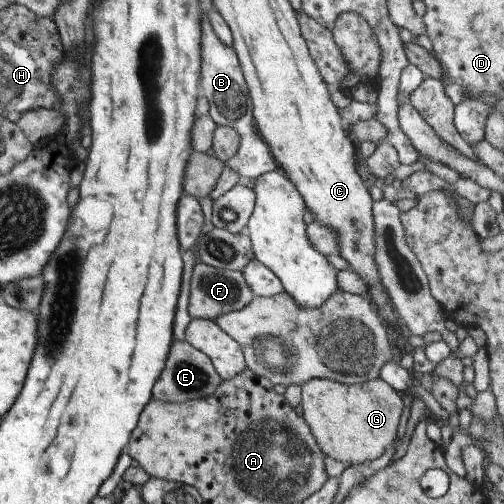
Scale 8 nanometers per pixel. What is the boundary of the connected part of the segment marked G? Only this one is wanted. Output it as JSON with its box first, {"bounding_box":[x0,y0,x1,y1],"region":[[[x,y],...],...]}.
{"bounding_box":[300,378,402,466],"region":[[[377,378],[354,385],[311,379],[300,385],[301,416],[323,454],[350,466],[379,458],[402,426],[402,398]]]}

